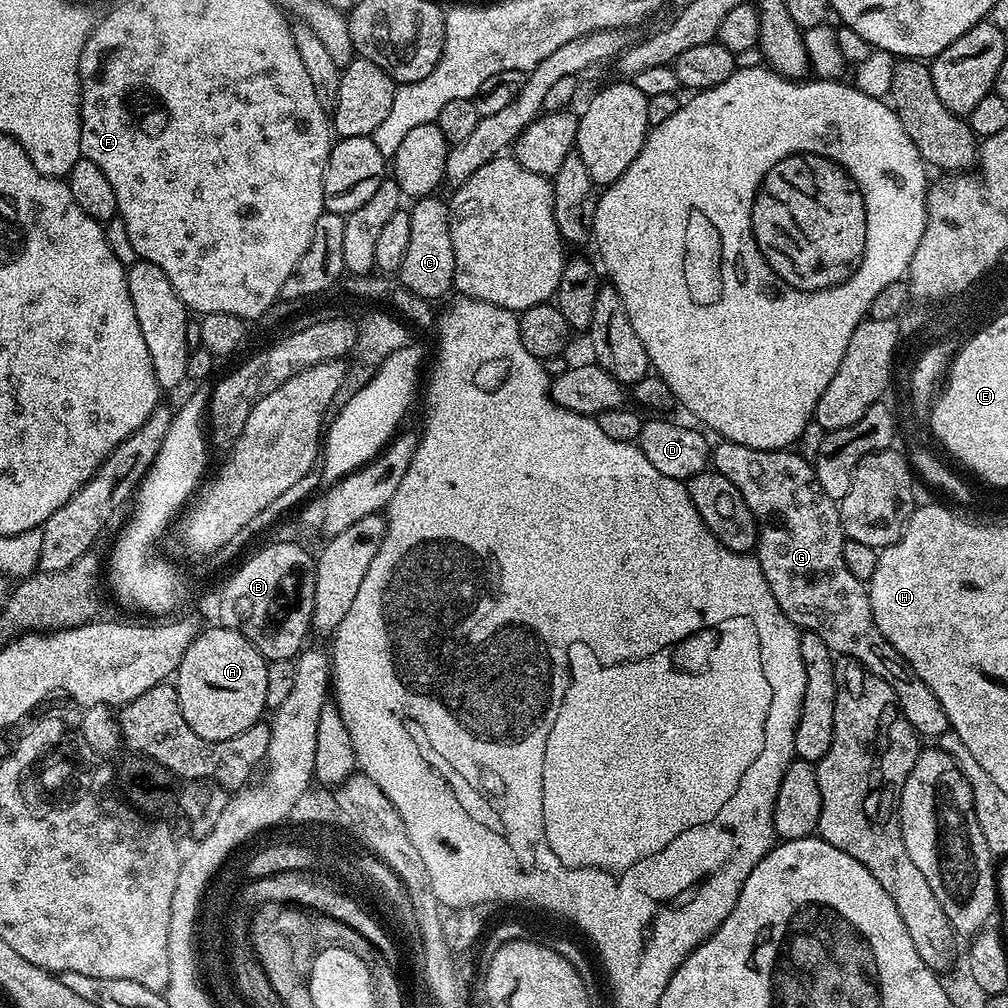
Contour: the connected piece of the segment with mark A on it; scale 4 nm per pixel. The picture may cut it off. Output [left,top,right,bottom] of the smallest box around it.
[174,626,269,740]

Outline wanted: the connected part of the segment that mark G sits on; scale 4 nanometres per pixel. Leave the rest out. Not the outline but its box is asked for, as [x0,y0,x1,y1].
[711,439,949,738]

